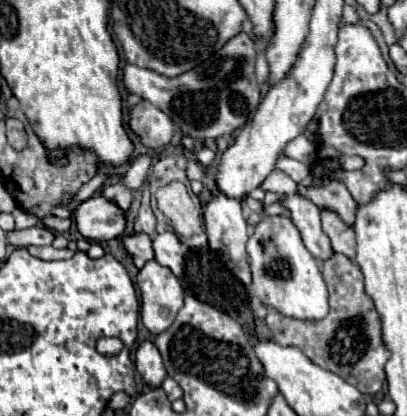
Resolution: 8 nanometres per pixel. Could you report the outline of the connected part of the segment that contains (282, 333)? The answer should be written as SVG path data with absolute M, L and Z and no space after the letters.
M335 253L329 261L321 263L321 267L329 287L329 315L321 321L297 321L269 309L265 323L279 345L293 345L301 349L315 365L333 371L355 385L361 393L375 395L385 383L383 367L389 359L389 351L381 341L381 321L373 309L373 301L365 295L363 273L341 253Z

